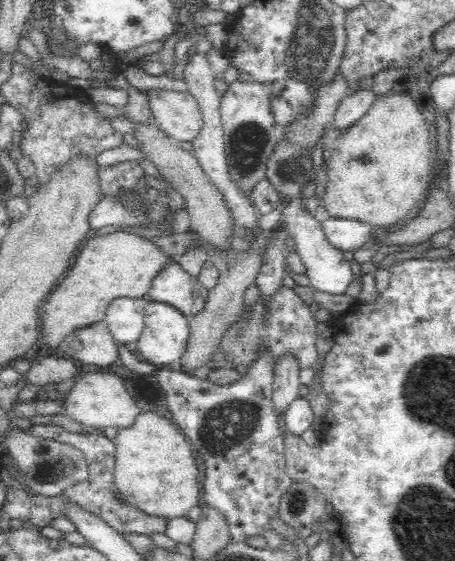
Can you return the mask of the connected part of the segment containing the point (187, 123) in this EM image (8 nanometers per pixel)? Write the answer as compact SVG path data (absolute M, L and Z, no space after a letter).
M161 90L148 96L152 116L176 142L201 135L205 119L198 100L189 92Z

